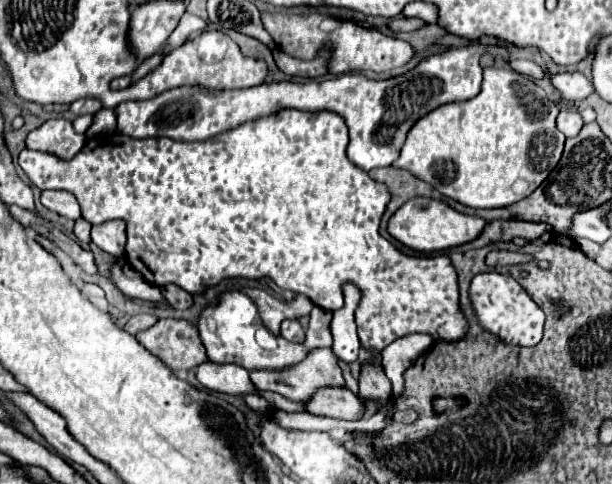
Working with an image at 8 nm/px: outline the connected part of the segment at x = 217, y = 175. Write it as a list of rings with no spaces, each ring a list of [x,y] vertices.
[[[284,108],[274,114],[256,118],[252,122],[244,122],[232,130],[226,130],[214,138],[202,140],[202,142],[174,142],[168,138],[148,138],[148,140],[132,140],[132,138],[122,138],[118,132],[114,134],[100,134],[96,138],[86,140],[84,148],[72,158],[72,160],[60,160],[54,154],[38,152],[38,150],[28,150],[24,148],[20,152],[18,164],[20,168],[28,174],[30,182],[38,186],[40,190],[68,190],[76,196],[82,208],[82,218],[88,220],[90,224],[102,224],[106,220],[122,218],[128,224],[128,242],[126,242],[126,256],[130,266],[144,276],[146,282],[154,286],[164,286],[164,284],[176,284],[190,294],[198,292],[204,286],[218,284],[222,278],[234,278],[234,276],[244,276],[244,278],[260,278],[260,276],[270,276],[280,288],[292,290],[296,294],[308,296],[316,306],[322,306],[324,310],[338,310],[344,304],[344,292],[342,286],[346,282],[352,282],[354,286],[360,288],[362,298],[356,308],[356,326],[358,326],[358,336],[362,346],[370,348],[374,354],[380,354],[384,346],[388,346],[392,340],[414,334],[414,332],[426,332],[434,336],[434,340],[458,340],[466,332],[466,318],[460,314],[460,292],[458,292],[458,282],[456,282],[456,272],[450,264],[448,254],[438,254],[438,256],[406,256],[400,250],[396,250],[386,238],[378,234],[380,218],[386,210],[386,202],[390,200],[390,194],[386,186],[380,182],[374,182],[364,170],[356,168],[348,158],[346,158],[346,146],[348,146],[348,128],[346,122],[340,114],[330,112],[330,110],[318,110],[318,112],[304,112],[296,108]]]

